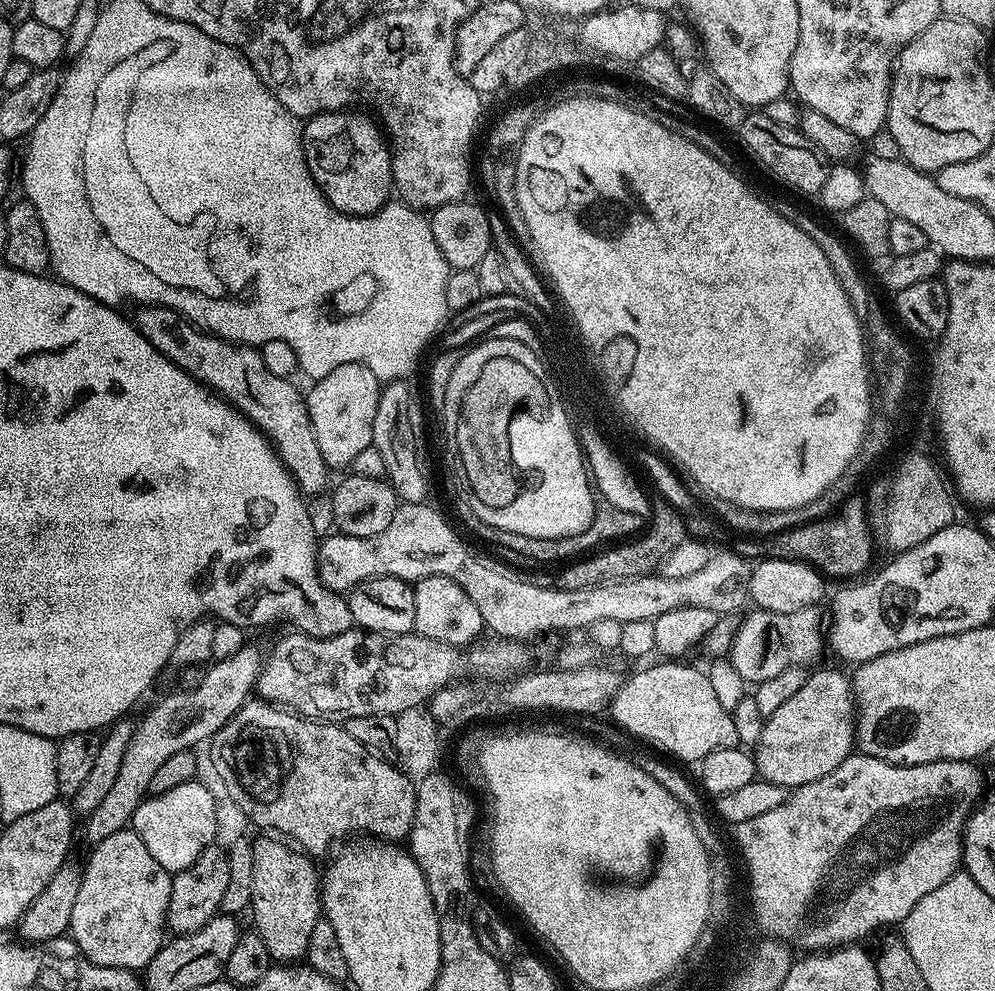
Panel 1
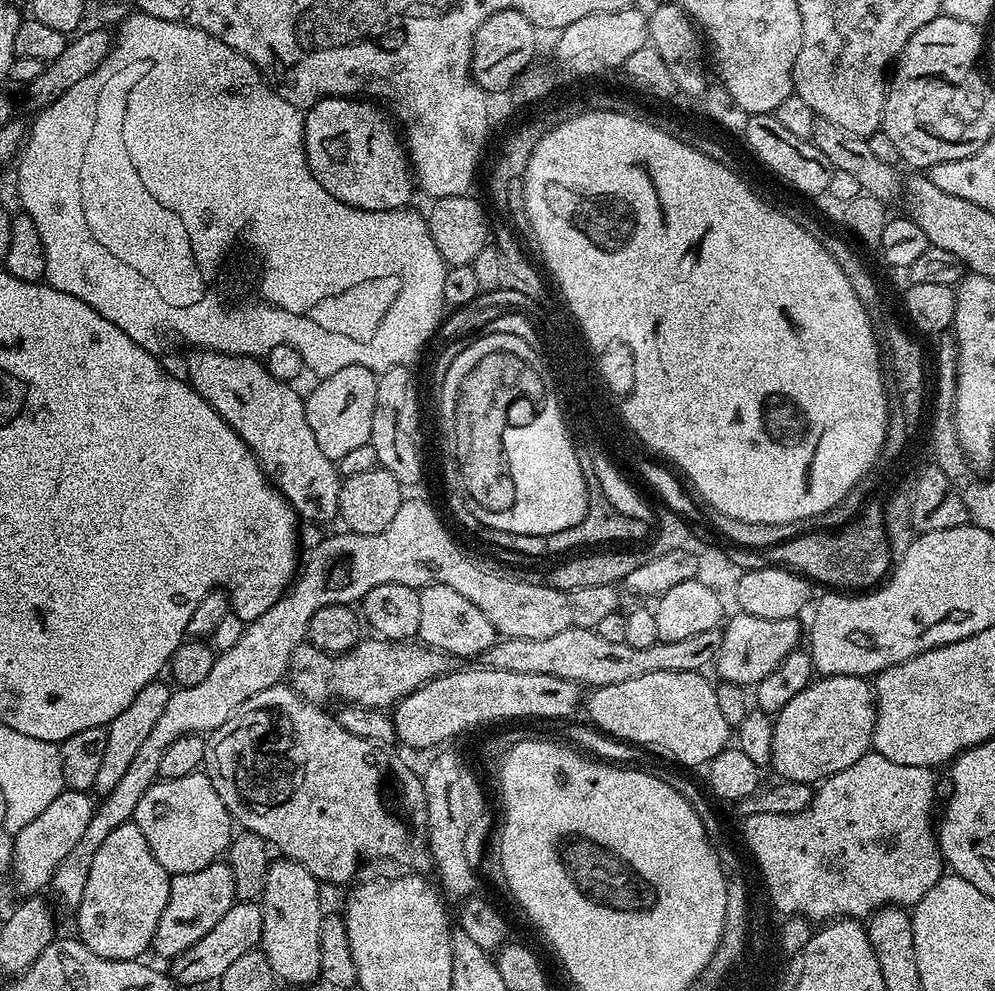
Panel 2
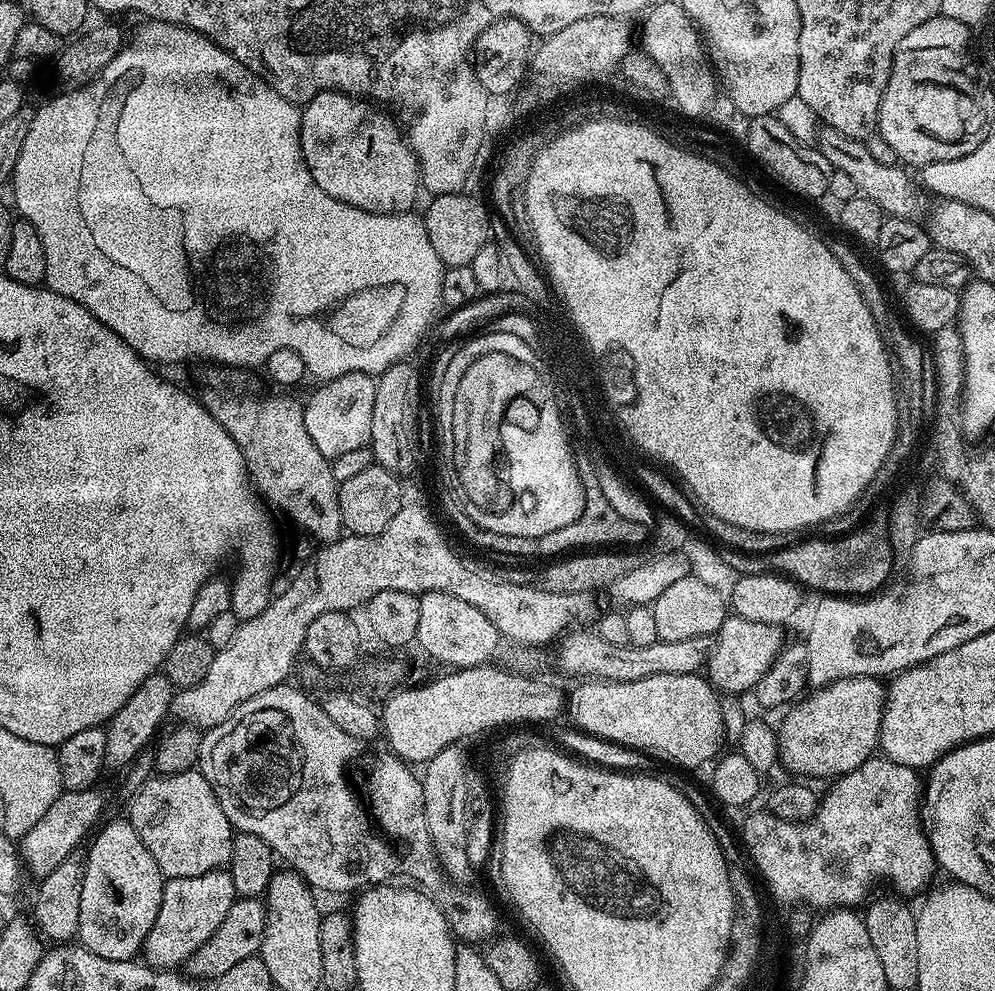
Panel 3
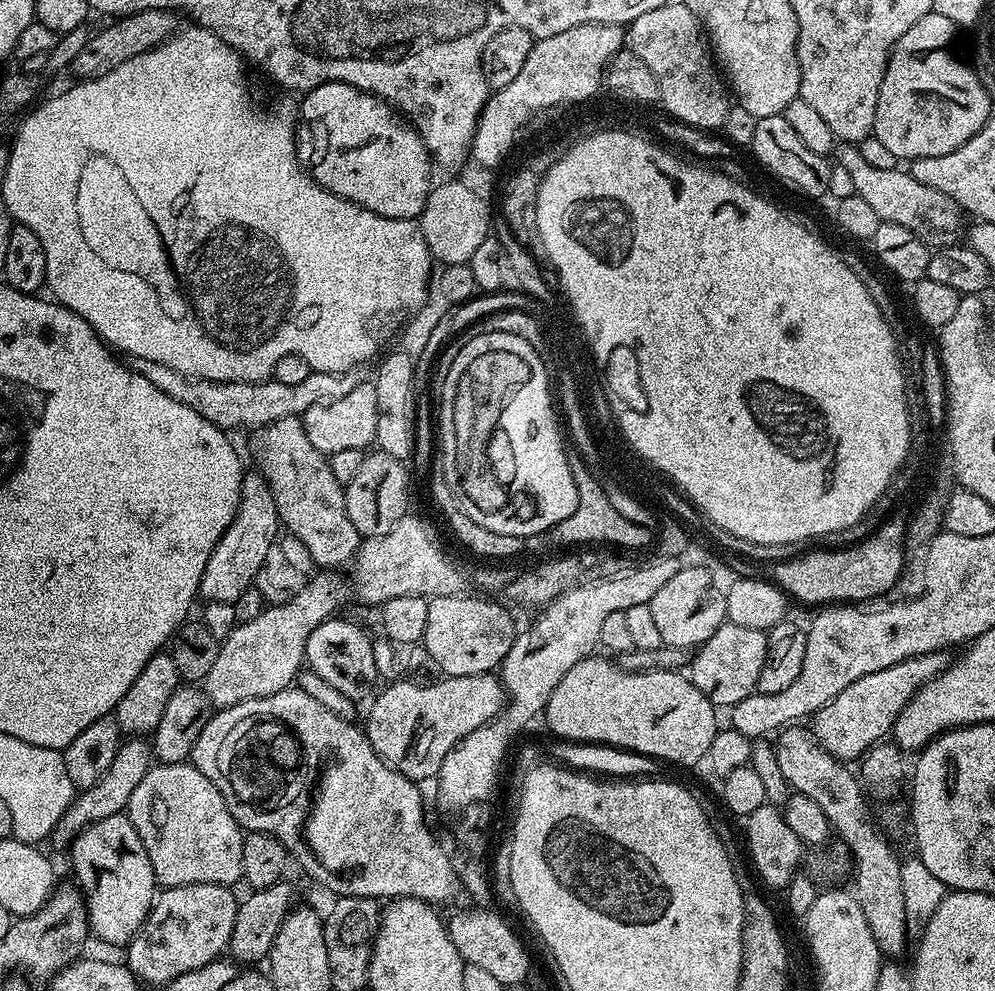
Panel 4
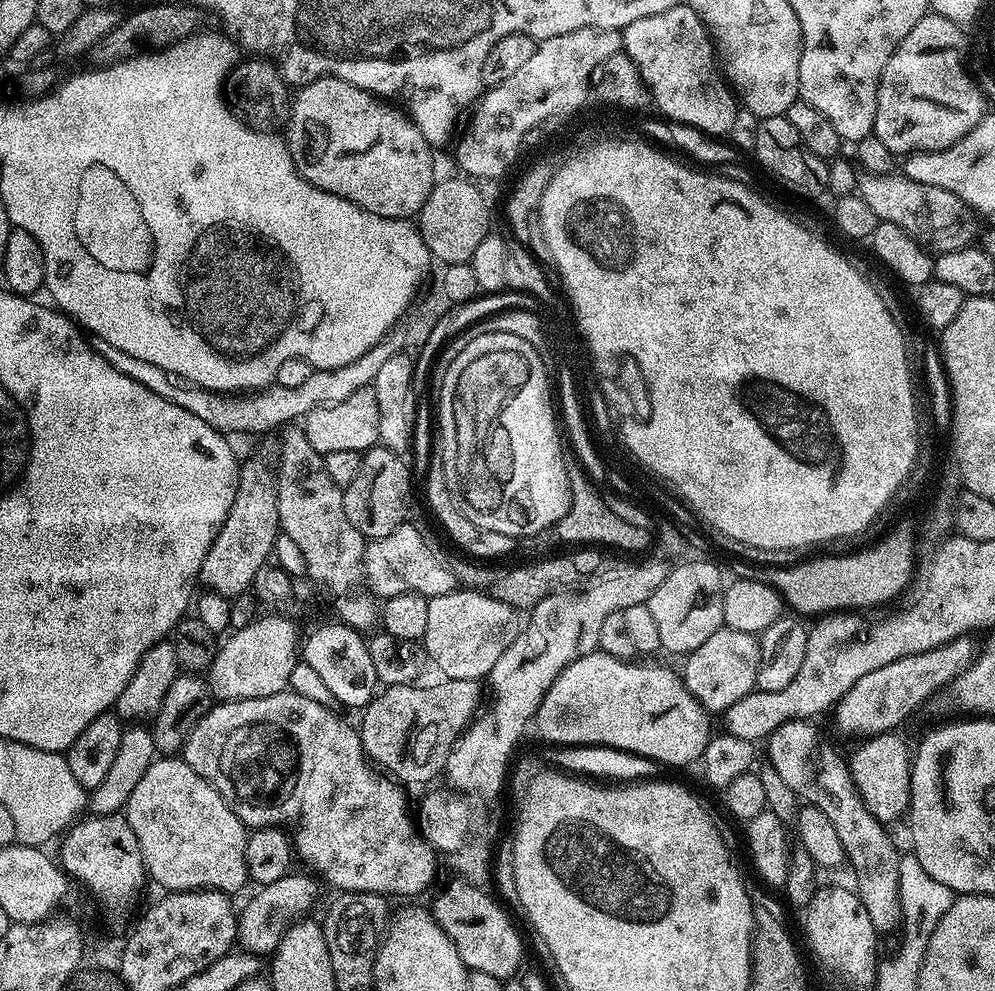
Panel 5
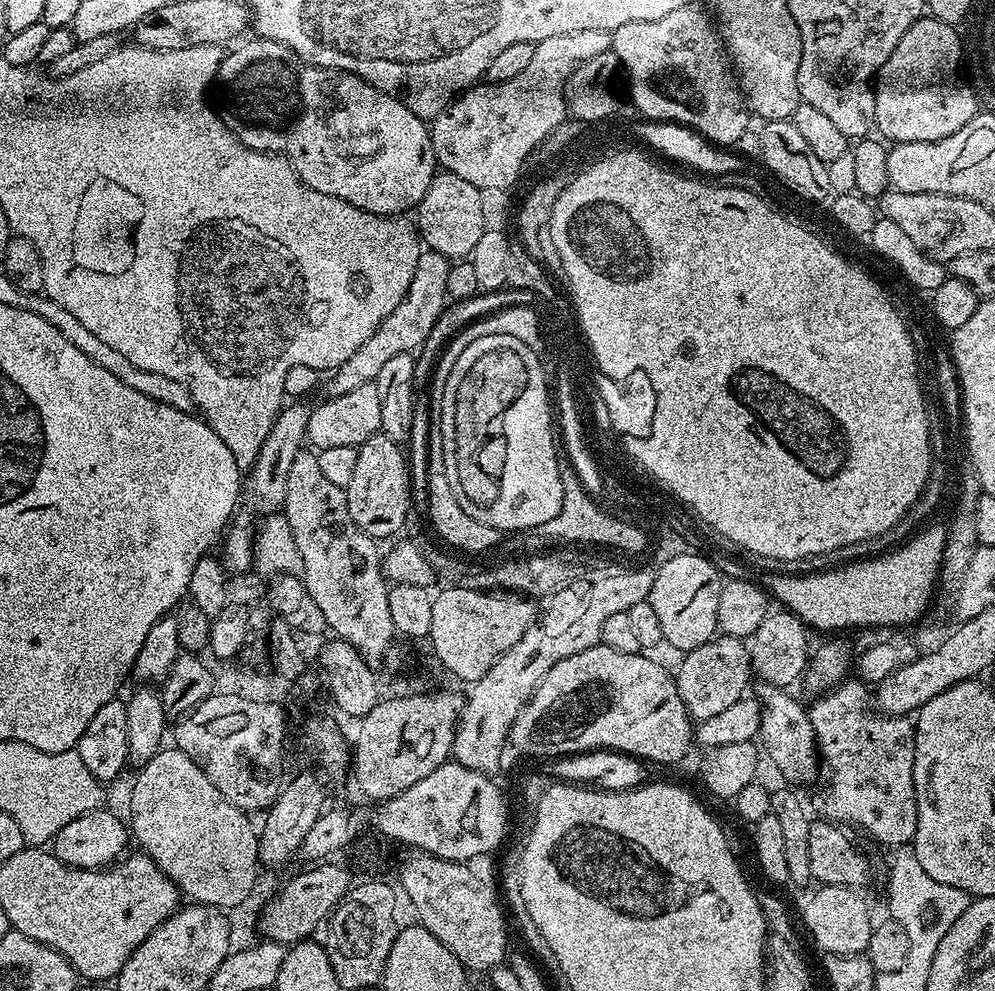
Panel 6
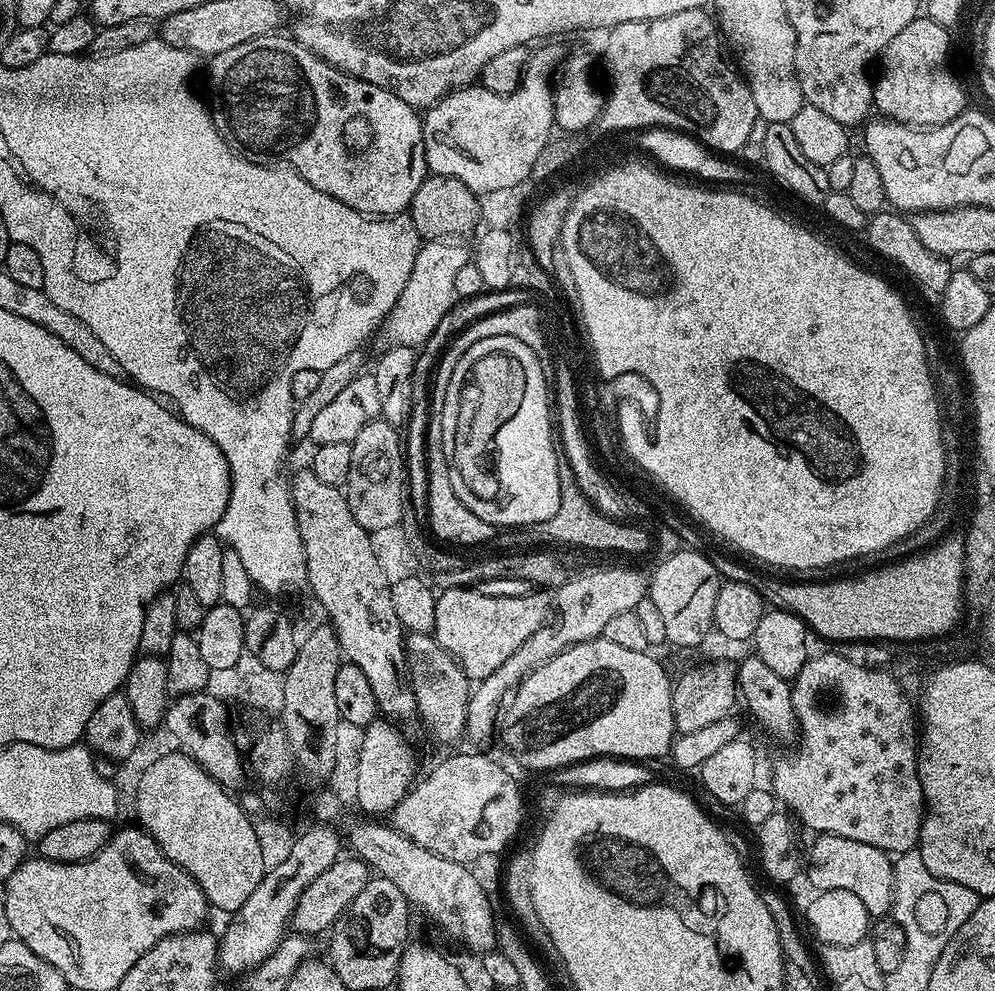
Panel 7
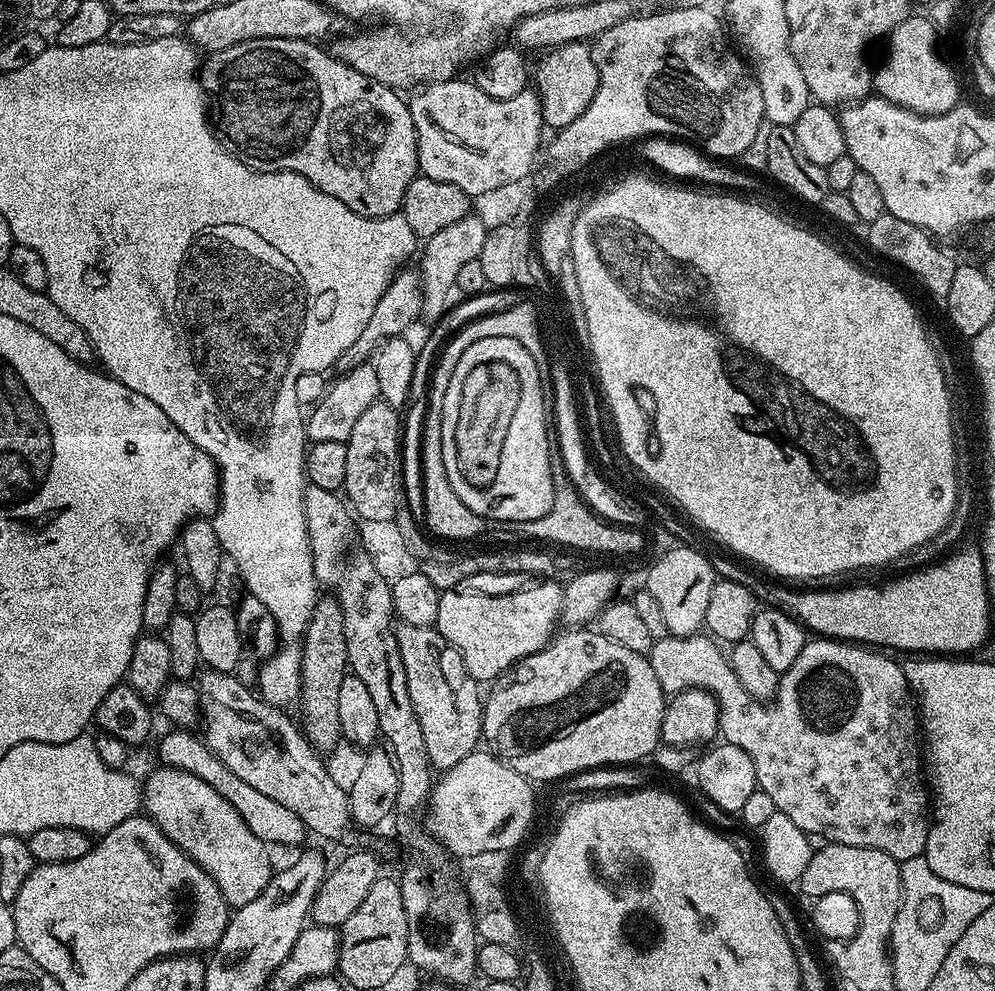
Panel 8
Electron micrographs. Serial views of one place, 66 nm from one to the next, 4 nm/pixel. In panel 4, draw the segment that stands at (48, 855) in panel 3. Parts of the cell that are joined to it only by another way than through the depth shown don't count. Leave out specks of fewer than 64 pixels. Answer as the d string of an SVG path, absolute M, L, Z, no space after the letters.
M125 739L120 745L114 762L110 762L110 770L106 770L106 774L102 774L102 778L98 778L98 782L94 782L94 786L83 789L73 799L72 804L66 810L66 814L62 814L62 818L57 822L56 828L50 835L51 843L64 844L64 846L71 845L72 839L88 824L93 824L102 818L121 815L127 809L130 794L134 794L138 782L142 782L142 778L146 778L148 769L153 767L153 764L152 745L147 739Z

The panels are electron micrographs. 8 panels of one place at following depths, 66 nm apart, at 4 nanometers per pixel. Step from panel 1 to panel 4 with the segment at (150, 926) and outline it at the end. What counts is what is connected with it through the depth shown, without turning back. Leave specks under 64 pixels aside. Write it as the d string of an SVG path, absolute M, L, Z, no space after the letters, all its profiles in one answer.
M127 815L102 818L88 824L72 839L70 851L75 879L86 901L91 935L104 944L127 946L143 926L158 895L156 875L138 830L134 830Z

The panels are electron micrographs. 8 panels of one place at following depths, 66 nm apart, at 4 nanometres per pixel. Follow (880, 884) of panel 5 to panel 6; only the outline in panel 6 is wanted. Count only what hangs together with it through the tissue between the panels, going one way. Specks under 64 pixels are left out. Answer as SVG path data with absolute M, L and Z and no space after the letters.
M763 682L757 685L757 688L754 688L754 695L760 704L758 740L767 759L768 756L772 759L773 766L789 780L785 780L789 785L810 783L819 772L822 772L822 757L816 747L816 731L812 725L813 717L809 709L803 708L787 688L776 688Z

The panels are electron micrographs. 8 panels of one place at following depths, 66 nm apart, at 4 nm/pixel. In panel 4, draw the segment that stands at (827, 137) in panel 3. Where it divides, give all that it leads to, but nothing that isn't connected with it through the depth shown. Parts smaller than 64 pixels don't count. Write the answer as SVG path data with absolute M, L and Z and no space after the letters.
M852 142L837 143L834 160L839 167L849 171L856 195L874 209L874 214L878 214L882 222L898 222L898 226L906 226L910 234L914 234L932 250L948 248L961 239L966 228L965 213L956 205L954 198L942 194L942 190L934 190L934 186L918 182L918 178L914 178L911 171L900 172L899 167L878 170L877 167L870 166L870 162L862 158L859 147Z

